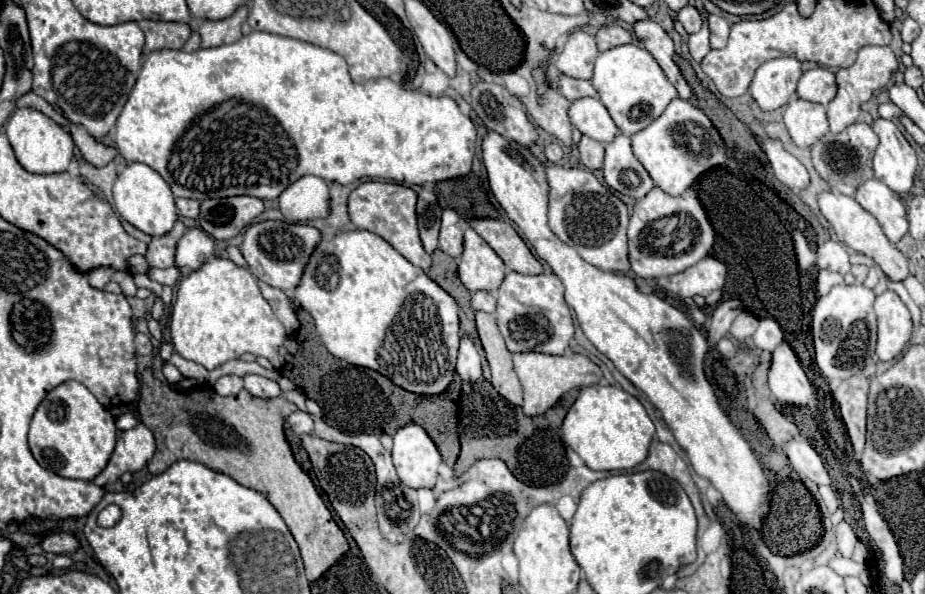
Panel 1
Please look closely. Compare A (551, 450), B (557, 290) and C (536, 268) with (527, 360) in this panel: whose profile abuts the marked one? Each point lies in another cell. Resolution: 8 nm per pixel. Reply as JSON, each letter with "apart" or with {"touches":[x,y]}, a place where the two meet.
{"A":{"touches":[545,411]},"B":{"touches":[538,352]},"C":"apart"}

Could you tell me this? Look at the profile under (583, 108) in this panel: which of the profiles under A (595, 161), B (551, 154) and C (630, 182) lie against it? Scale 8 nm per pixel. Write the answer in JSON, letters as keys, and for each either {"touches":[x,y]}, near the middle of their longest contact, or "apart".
{"A":{"touches":[593,138]},"B":"apart","C":{"touches":[612,138]}}

